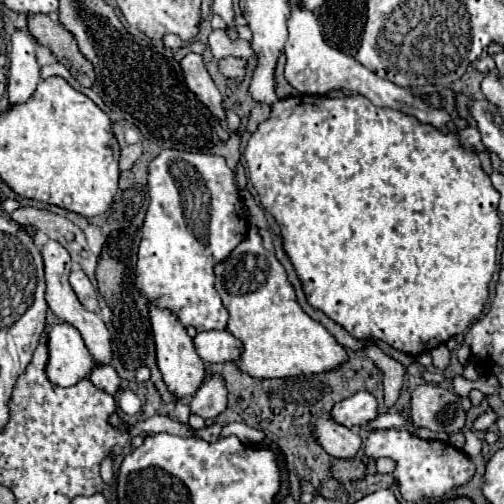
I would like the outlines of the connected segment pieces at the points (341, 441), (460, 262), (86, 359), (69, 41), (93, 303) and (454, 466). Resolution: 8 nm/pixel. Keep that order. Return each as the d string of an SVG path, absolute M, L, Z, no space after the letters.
M318 416L312 426L312 434L318 444L334 458L352 458L360 450L360 436L356 430L350 430L332 418Z
M298 94L270 104L270 116L250 136L244 150L244 158L248 178L254 190L258 192L260 204L266 212L274 216L274 220L280 226L284 252L290 258L298 280L302 282L302 290L308 298L308 304L316 310L322 310L328 318L340 324L354 338L382 340L400 352L420 356L446 344L452 336L458 336L464 330L468 330L468 326L482 314L484 304L488 300L488 286L496 270L496 244L498 234L502 230L498 218L500 194L492 188L490 178L482 172L480 158L474 152L466 152L458 144L458 138L454 134L442 134L440 130L422 124L416 118L406 116L398 110L378 108L360 94L348 98Z
M54 324L48 330L46 376L56 386L72 386L86 378L94 360L82 336L70 324Z
M30 14L28 32L36 38L38 44L50 48L50 52L58 58L58 62L64 64L68 70L72 70L74 78L78 78L82 86L90 88L94 84L92 64L84 60L84 56L76 46L74 36L62 24L50 20L46 14Z
M76 270L70 274L70 286L72 290L76 292L80 304L90 310L90 312L98 312L98 300L96 300L96 292L94 292L94 286L90 284L88 276L82 272L82 270Z
M392 428L392 430L372 430L366 444L364 454L370 458L390 458L396 462L392 472L394 482L398 484L400 496L406 502L418 502L424 498L440 498L452 488L464 486L476 474L472 460L458 448L438 442L438 440L422 440L410 434L406 428Z

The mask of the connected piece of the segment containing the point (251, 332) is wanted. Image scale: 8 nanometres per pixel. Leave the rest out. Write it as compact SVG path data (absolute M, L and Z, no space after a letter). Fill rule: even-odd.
M250 228L232 254L214 266L214 286L230 314L226 330L242 342L242 354L236 360L240 372L252 378L290 378L320 374L346 360L346 350L334 336L300 308L282 264L262 246L256 228Z

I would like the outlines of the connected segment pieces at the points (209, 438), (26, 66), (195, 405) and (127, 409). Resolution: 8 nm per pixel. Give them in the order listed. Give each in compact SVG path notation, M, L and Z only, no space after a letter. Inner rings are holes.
M212 424L212 426L206 426L204 430L198 430L194 432L198 438L206 440L206 442L216 442L220 440L220 432L222 432L222 426L220 424Z
M14 30L12 50L10 50L10 70L8 70L8 98L10 104L28 100L38 82L40 66L34 56L36 44L26 30Z
M212 376L206 380L198 392L188 400L190 414L198 414L204 420L216 418L220 412L226 410L226 392L224 392L224 380L220 376Z
M122 388L120 394L118 394L118 406L120 406L120 410L124 414L134 416L140 410L140 400L138 400L138 396L130 388Z

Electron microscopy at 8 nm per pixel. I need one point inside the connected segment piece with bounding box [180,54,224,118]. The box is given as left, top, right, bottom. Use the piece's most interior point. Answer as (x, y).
(197, 78)

